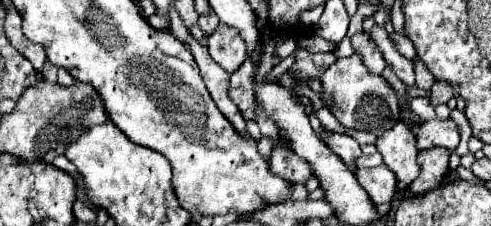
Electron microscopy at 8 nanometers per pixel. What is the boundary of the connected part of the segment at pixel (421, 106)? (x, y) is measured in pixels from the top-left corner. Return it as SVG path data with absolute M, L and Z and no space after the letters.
M415 97L415 99L411 99L411 109L413 109L423 121L435 119L435 107L429 103L429 97Z

